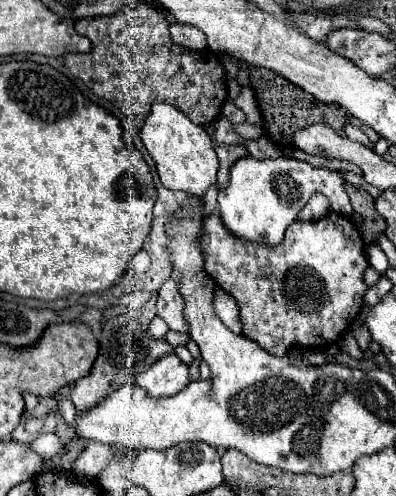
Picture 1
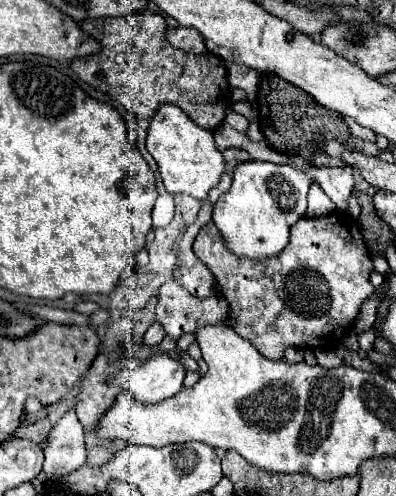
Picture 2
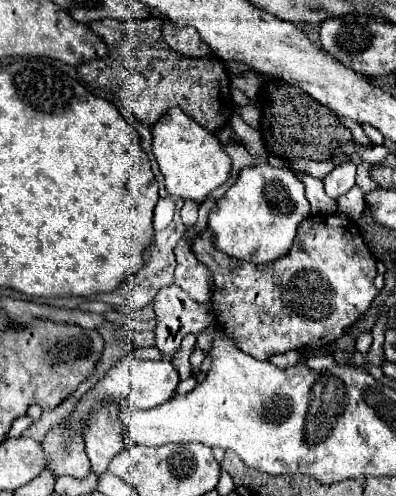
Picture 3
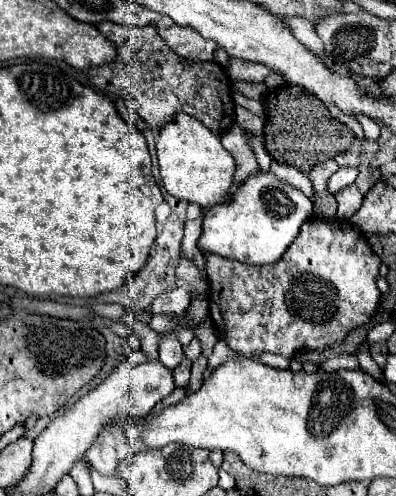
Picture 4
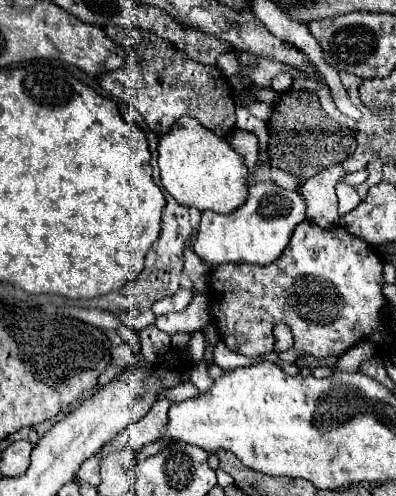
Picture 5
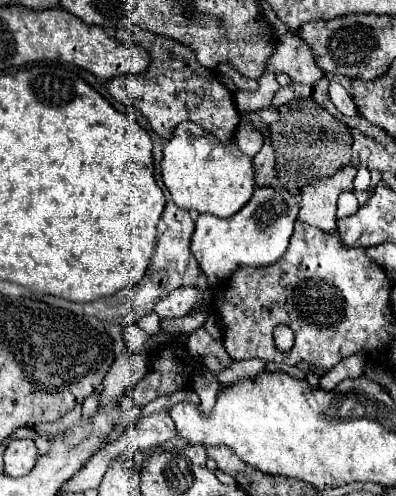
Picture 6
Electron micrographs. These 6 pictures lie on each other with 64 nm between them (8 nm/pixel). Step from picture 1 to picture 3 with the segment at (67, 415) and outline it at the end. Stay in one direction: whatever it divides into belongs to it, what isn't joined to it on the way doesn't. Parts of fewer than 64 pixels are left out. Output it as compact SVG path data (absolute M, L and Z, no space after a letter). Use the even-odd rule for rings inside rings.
M54 426L44 438L46 454L48 454L50 464L54 466L56 476L70 474L70 476L82 480L92 472L90 460L84 452L84 444L82 444L80 436L78 434L72 438L68 438L68 436L70 436L70 432L64 426Z

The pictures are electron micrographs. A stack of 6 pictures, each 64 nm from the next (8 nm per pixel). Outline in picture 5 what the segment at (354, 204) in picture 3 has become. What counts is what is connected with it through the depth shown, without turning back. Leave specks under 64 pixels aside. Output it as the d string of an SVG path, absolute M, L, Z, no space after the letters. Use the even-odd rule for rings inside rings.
M344 182L340 186L336 186L336 194L338 194L338 213L340 217L345 216L360 204L360 198L358 198L356 190L352 186L344 184Z

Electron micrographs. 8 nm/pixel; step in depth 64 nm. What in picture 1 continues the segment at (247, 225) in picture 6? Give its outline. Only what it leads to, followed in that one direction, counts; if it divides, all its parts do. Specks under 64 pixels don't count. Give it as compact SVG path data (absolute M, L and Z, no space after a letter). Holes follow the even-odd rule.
M252 156L240 158L230 172L230 184L218 194L218 208L220 208L220 220L222 224L240 240L252 242L252 244L264 244L268 248L278 246L284 242L284 232L286 228L296 220L298 212L304 208L312 192L324 192L331 201L331 208L340 214L352 214L350 198L346 194L346 178L344 172L334 172L328 168L314 168L302 160L296 158L266 158L266 160L256 160Z

